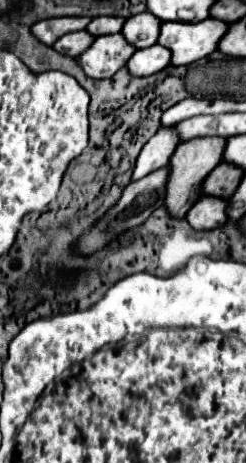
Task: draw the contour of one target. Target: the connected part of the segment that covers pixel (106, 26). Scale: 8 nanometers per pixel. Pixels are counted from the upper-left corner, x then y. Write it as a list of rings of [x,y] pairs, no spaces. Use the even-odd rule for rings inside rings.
[[[95,17],[89,25],[87,25],[87,31],[93,35],[93,37],[99,37],[99,35],[111,35],[111,33],[119,33],[121,27],[123,27],[125,19],[121,17]]]

